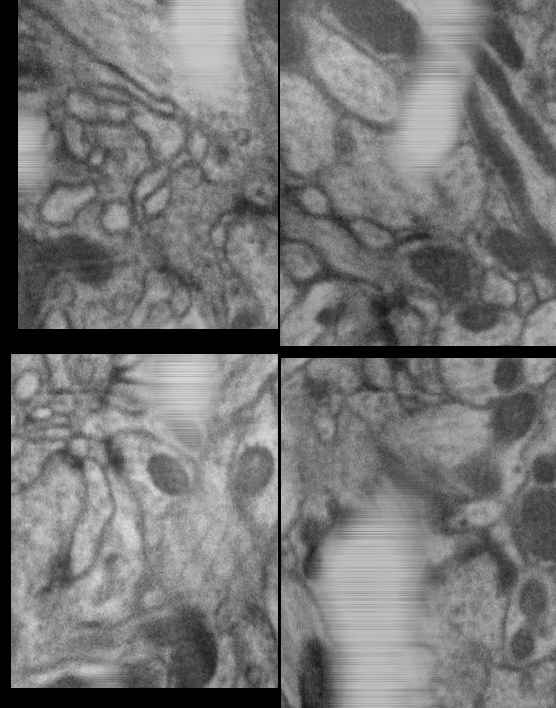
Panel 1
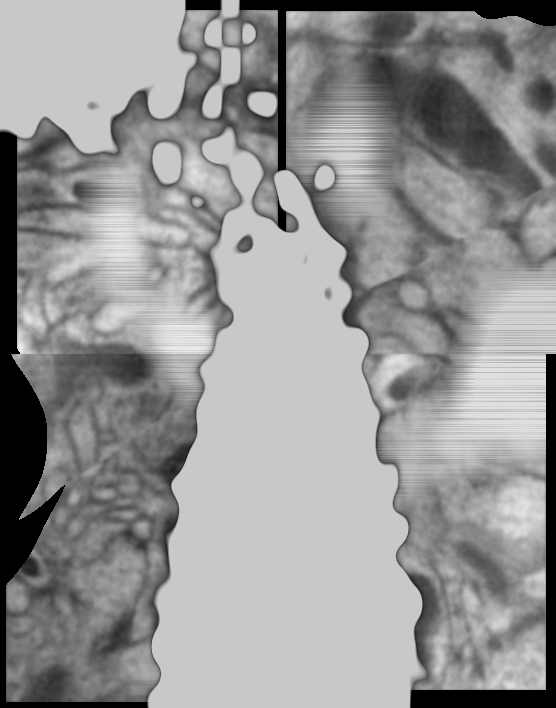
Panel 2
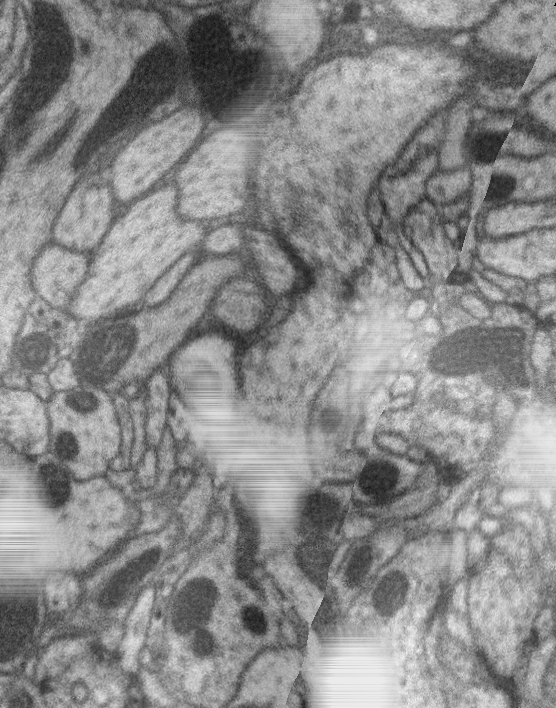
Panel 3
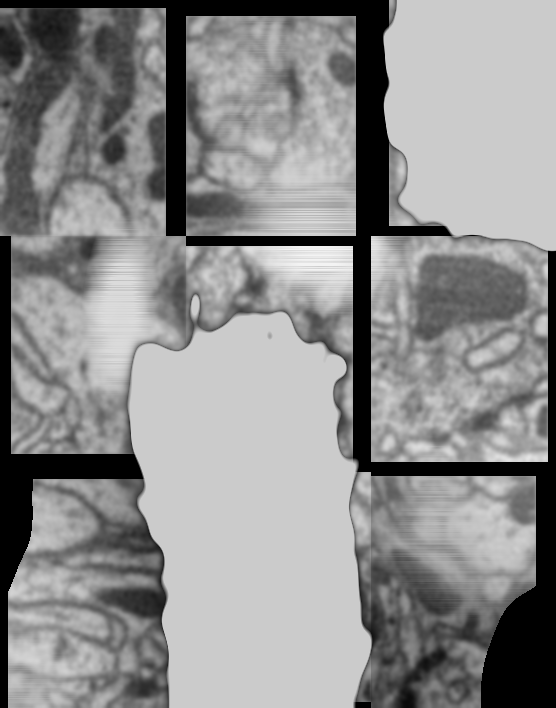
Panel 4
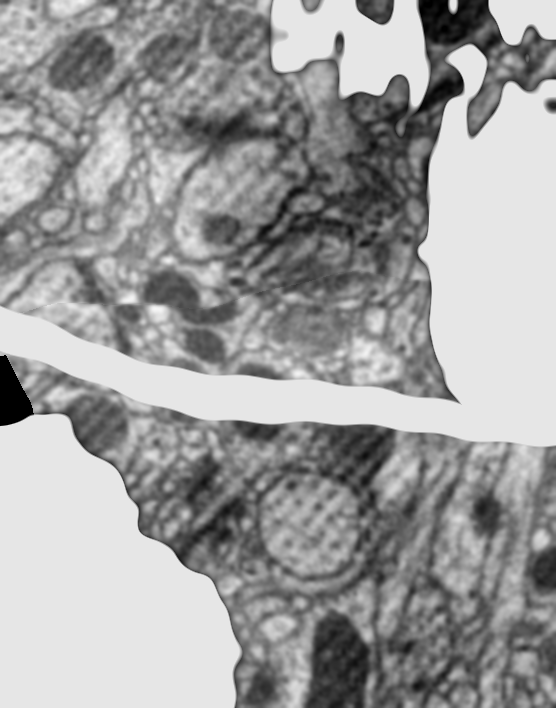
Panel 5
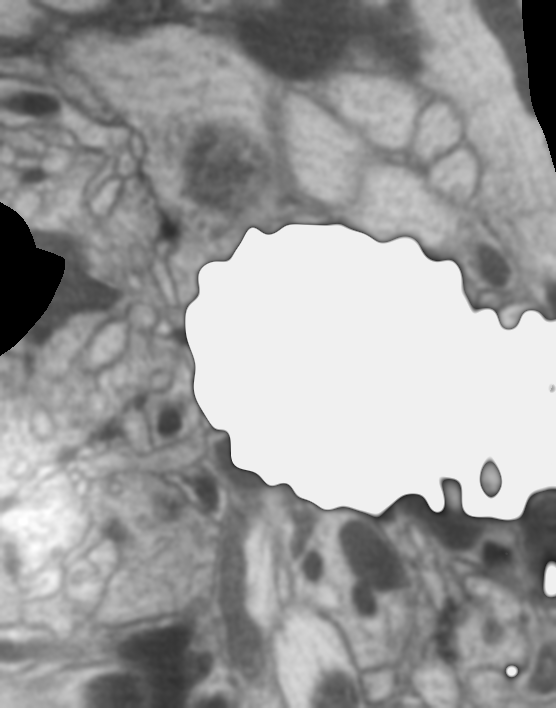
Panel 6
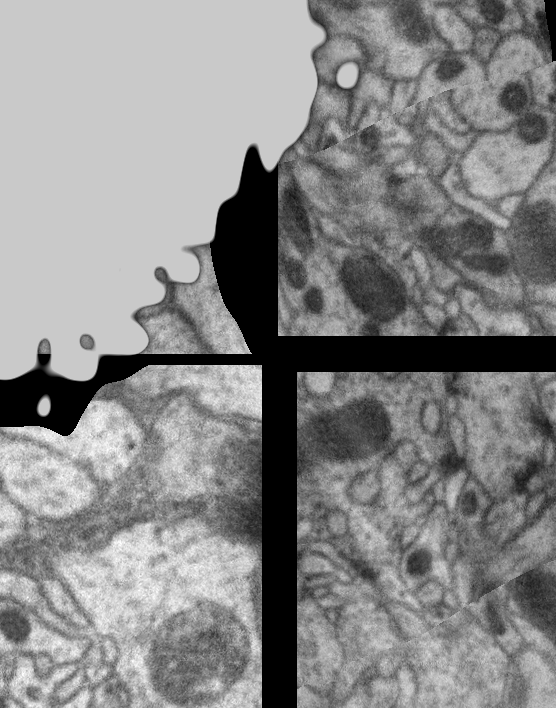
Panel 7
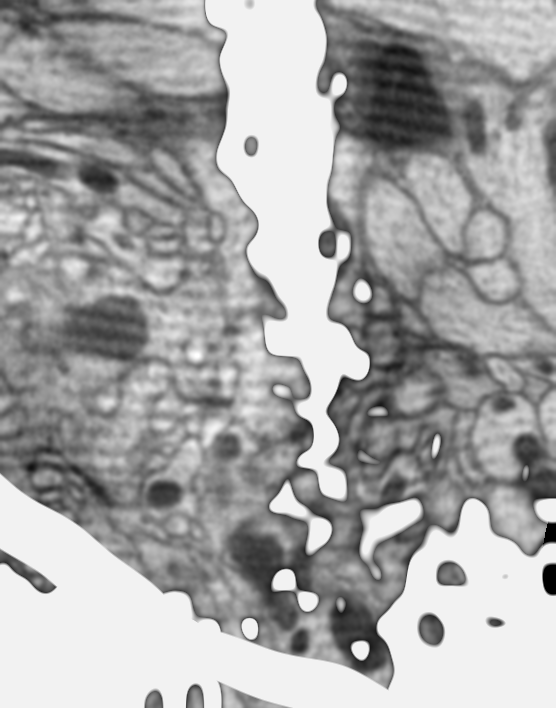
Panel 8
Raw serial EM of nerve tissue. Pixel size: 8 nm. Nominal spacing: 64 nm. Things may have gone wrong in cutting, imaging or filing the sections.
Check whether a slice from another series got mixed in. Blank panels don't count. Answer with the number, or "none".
5

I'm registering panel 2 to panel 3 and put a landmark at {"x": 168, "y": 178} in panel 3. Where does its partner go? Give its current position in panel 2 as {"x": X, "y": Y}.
{"x": 436, "y": 235}

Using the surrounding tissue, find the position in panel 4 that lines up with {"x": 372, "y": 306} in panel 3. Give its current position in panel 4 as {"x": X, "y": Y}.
{"x": 227, "y": 295}

